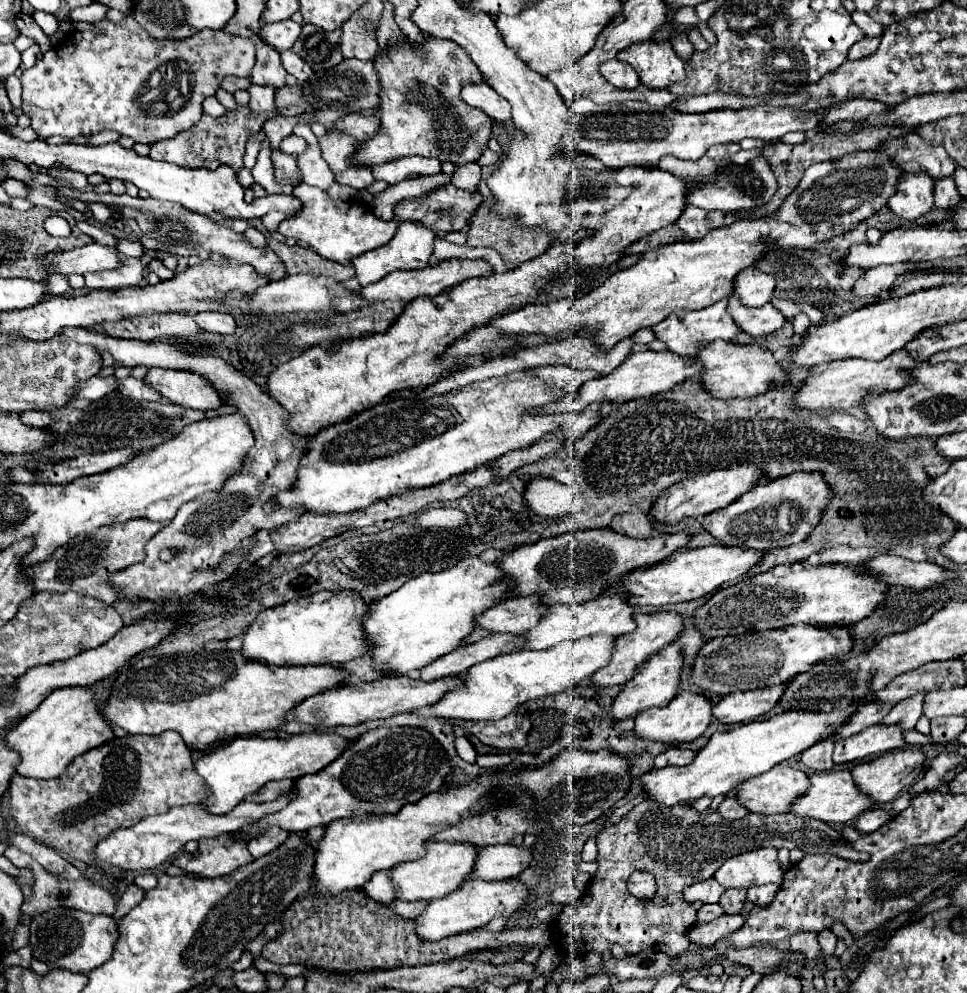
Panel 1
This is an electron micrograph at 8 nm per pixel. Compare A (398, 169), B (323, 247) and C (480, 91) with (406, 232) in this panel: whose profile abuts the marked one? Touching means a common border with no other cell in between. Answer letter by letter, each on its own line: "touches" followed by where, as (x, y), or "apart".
A: apart
B: touches (377, 247)
C: apart

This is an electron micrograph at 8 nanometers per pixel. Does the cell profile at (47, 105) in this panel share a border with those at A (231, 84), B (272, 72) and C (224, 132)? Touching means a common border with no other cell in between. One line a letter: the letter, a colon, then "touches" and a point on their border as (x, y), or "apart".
A: touches (232, 75)
B: touches (254, 62)
C: touches (180, 132)

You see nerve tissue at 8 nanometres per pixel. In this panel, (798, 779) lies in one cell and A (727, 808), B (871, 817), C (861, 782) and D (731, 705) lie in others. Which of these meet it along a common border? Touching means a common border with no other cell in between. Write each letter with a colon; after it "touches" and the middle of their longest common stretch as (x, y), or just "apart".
A: touches (740, 804)
B: apart
C: apart
D: apart

